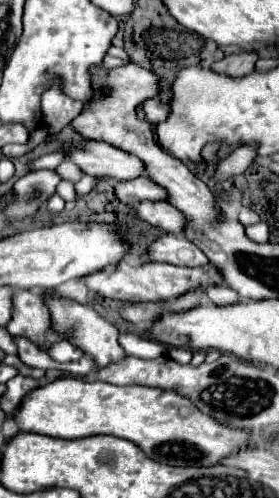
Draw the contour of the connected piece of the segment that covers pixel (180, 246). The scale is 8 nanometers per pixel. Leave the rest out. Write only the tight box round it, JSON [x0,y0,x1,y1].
[142,235,208,267]

